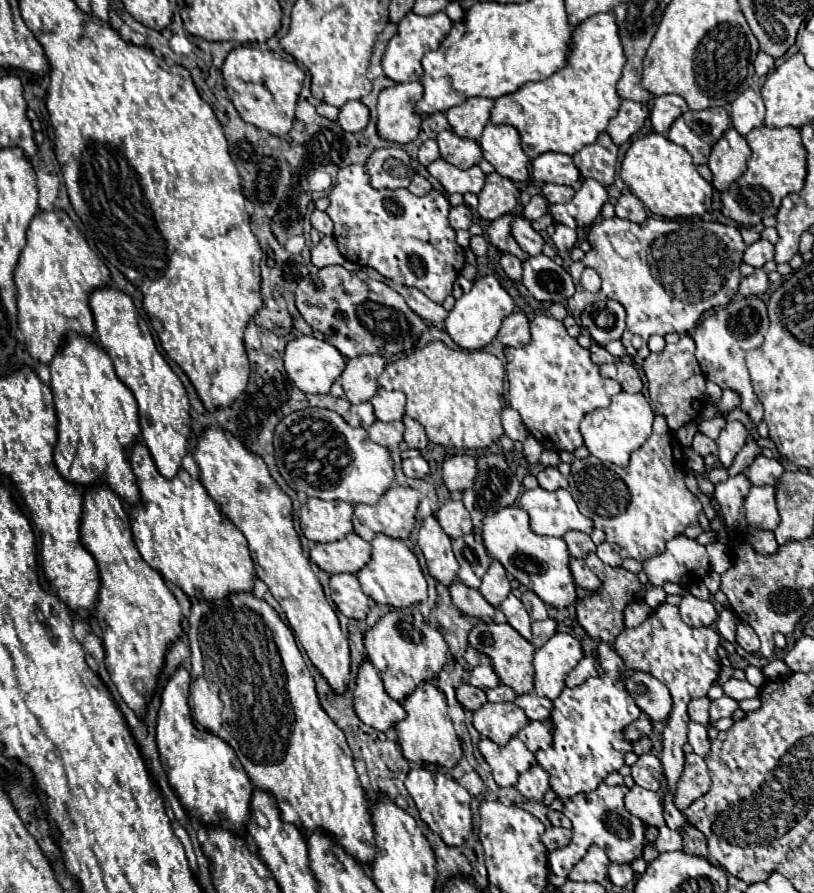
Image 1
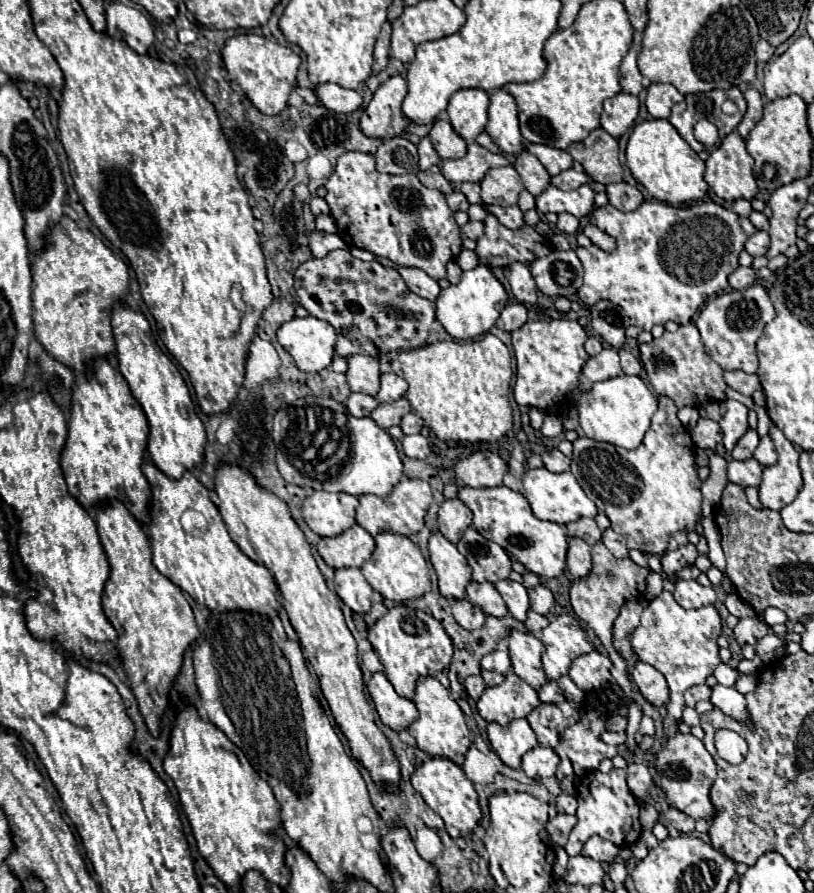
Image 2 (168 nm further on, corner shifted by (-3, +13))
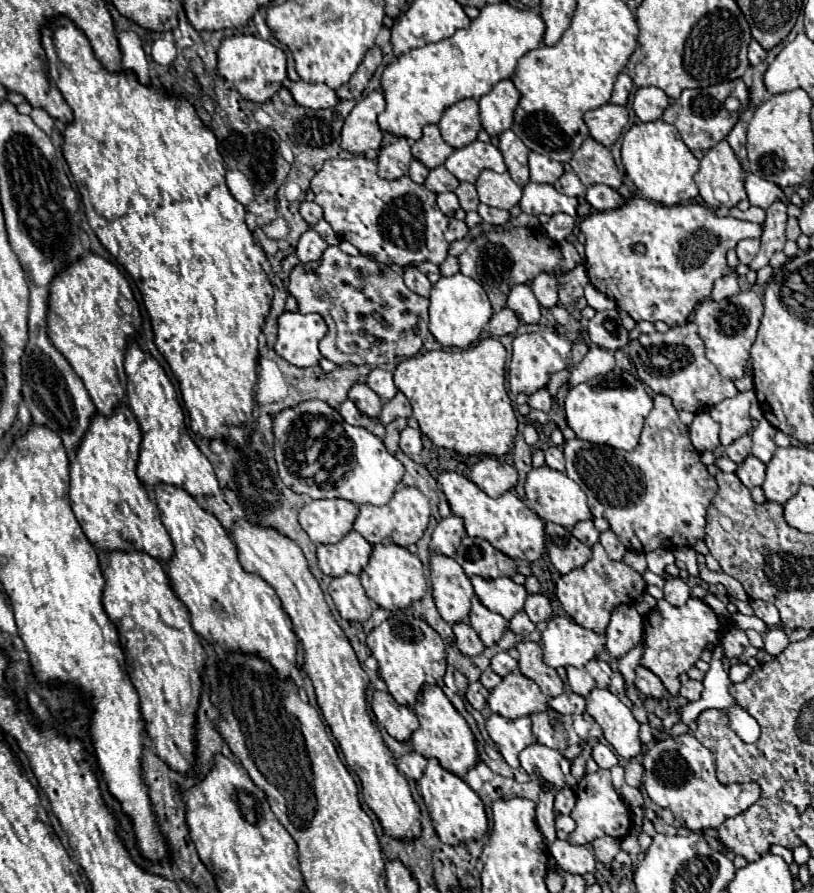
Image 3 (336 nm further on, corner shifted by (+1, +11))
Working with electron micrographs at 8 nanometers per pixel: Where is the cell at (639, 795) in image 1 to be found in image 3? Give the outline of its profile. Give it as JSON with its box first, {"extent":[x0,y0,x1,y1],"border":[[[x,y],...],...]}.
{"extent":[626,760,644,788],"border":[[[632,760],[626,764],[626,784],[628,786],[634,786],[634,788],[640,788],[642,784],[642,774],[644,774],[644,768],[640,762]]]}

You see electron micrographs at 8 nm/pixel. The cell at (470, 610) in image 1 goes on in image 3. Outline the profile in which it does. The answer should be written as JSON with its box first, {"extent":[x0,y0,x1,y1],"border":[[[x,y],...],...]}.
{"extent":[452,622,484,656],"border":[[[468,622],[456,624],[456,626],[452,626],[452,628],[454,628],[454,636],[456,636],[458,650],[460,650],[464,656],[478,656],[478,654],[484,650],[484,644],[480,642],[478,634],[472,630],[472,626],[470,626]]]}

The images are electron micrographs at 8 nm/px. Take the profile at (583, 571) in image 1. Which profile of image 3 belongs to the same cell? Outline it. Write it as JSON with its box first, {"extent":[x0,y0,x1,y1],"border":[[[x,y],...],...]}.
{"extent":[544,522,592,574],"border":[[[546,522],[544,532],[546,532],[544,540],[548,558],[560,574],[568,574],[570,570],[580,568],[590,560],[592,550],[578,538],[574,538],[568,528],[554,522]]]}

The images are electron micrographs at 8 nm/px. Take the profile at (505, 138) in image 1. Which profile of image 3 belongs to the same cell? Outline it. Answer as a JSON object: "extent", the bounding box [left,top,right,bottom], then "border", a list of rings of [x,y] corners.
{"extent":[480,78,520,136],"border":[[[510,78],[500,80],[488,94],[480,98],[480,122],[490,136],[498,136],[512,126],[512,116],[518,106],[520,92]]]}

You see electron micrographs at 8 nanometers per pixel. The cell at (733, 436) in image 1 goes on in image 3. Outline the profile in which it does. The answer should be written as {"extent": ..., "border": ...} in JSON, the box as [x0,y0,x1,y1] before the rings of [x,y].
{"extent":[710,390,754,446],"border":[[[754,390],[738,392],[734,398],[726,398],[710,410],[710,416],[720,424],[720,442],[722,446],[732,444],[736,438],[744,436],[752,428],[750,404],[754,398]]]}

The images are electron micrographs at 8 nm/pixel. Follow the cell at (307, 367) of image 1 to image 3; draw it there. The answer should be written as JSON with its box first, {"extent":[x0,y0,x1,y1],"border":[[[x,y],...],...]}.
{"extent":[276,312,326,368],"border":[[[284,312],[278,318],[276,354],[294,366],[308,368],[320,360],[318,342],[326,336],[326,322],[318,314]]]}

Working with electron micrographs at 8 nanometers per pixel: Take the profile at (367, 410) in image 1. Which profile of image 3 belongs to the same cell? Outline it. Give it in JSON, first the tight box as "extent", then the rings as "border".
{"extent":[338,400,376,430],"border":[[[352,400],[342,402],[340,408],[338,408],[338,412],[340,412],[340,416],[342,416],[348,424],[352,424],[352,426],[362,426],[362,428],[368,428],[368,430],[372,430],[372,428],[376,426],[376,422],[374,422],[372,418],[368,418],[366,414],[362,414]]]}

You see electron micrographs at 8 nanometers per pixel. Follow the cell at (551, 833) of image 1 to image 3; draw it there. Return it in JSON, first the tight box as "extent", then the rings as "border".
{"extent":[556,816,576,840],"border":[[[556,816],[556,834],[560,840],[566,840],[574,832],[576,824],[570,816]]]}

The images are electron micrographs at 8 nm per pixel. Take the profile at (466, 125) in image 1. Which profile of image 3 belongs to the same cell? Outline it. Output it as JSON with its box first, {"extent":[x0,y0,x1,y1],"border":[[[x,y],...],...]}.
{"extent":[438,98,482,148],"border":[[[466,98],[446,108],[438,128],[440,128],[444,142],[450,144],[452,148],[468,146],[470,142],[476,140],[476,134],[482,128],[480,114],[478,114],[478,102],[472,98]]]}

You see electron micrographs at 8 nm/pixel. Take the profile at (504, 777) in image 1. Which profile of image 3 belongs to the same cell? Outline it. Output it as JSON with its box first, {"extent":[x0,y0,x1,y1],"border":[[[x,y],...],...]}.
{"extent":[486,714,534,770],"border":[[[492,714],[486,720],[486,730],[490,734],[490,738],[496,742],[500,754],[504,756],[504,760],[512,766],[520,770],[520,762],[518,762],[518,754],[534,744],[534,734],[532,734],[532,724],[528,716],[520,716],[516,720],[508,720],[502,718],[500,714]]]}

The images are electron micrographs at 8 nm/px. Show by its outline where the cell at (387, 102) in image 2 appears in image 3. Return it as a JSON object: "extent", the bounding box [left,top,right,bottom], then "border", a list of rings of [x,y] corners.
{"extent":[340,92,386,154],"border":[[[370,92],[352,108],[340,132],[340,144],[346,152],[364,154],[380,146],[382,130],[376,118],[384,108],[386,108],[386,100],[382,92]]]}

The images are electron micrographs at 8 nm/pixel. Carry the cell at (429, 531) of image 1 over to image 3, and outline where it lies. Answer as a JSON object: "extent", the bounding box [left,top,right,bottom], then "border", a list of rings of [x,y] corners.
{"extent":[432,554,474,624],"border":[[[432,554],[432,596],[440,616],[448,624],[466,622],[470,616],[470,600],[474,598],[474,588],[470,578],[464,574],[462,566],[448,556]]]}

